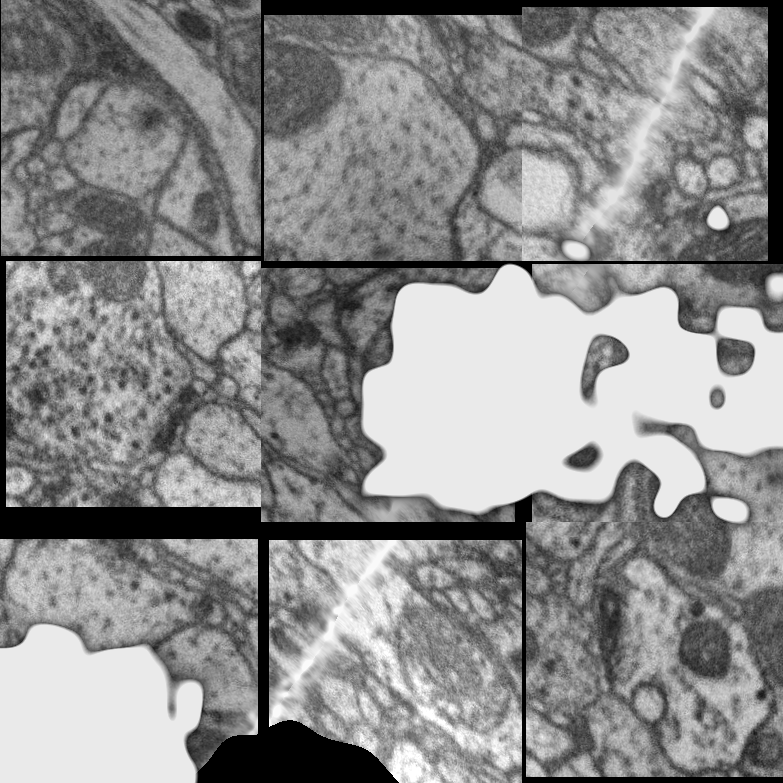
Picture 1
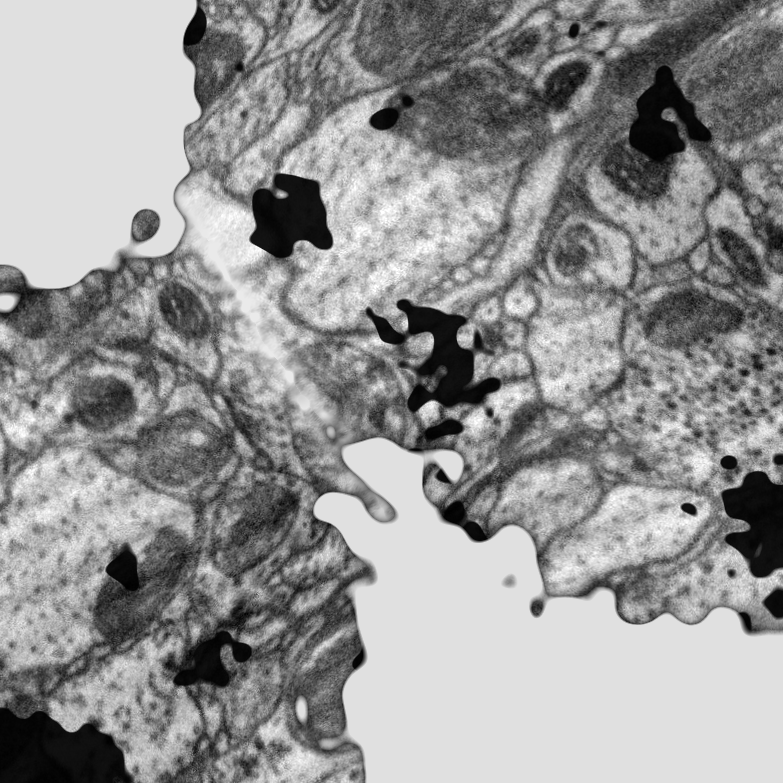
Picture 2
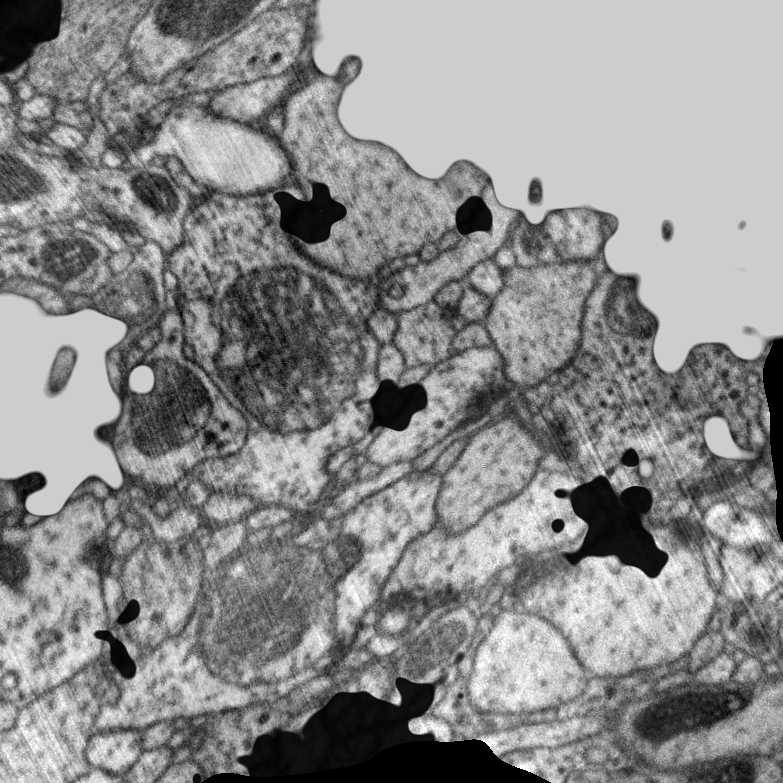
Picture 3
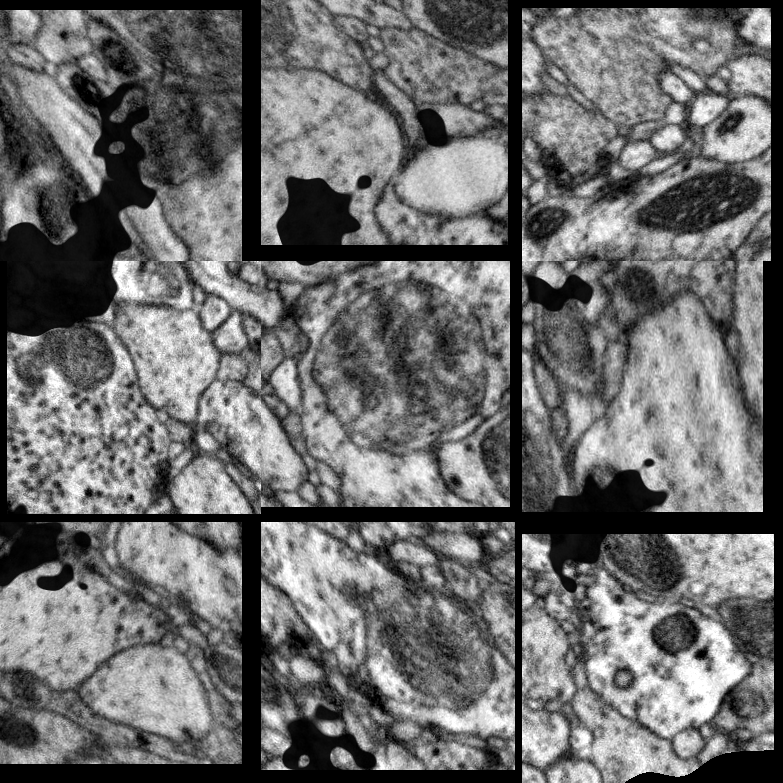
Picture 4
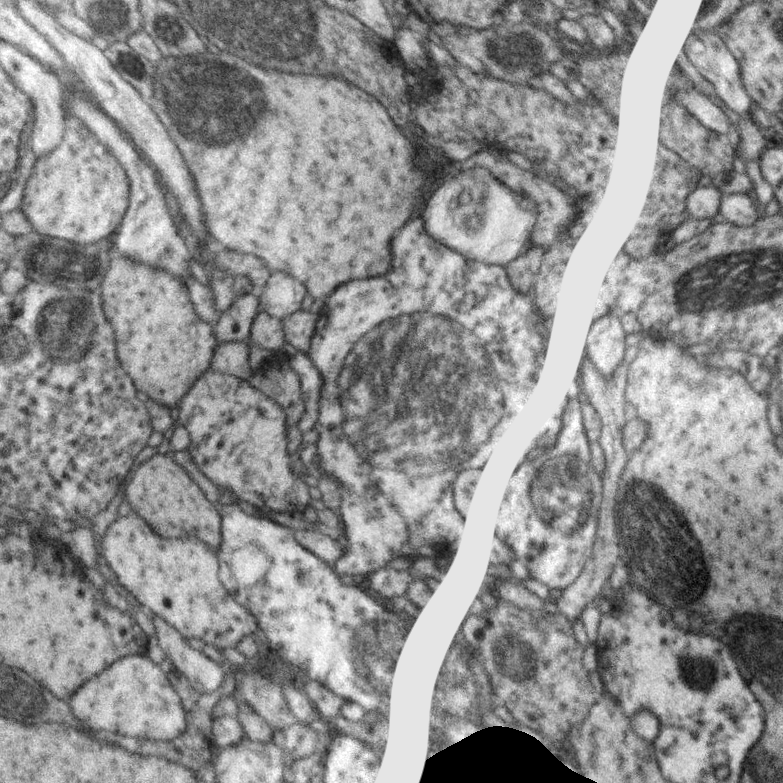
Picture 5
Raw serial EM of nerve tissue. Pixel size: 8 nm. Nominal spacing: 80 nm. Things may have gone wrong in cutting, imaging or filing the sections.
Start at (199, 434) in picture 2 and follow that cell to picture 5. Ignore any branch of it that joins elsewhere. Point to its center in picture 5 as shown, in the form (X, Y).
(604, 341)

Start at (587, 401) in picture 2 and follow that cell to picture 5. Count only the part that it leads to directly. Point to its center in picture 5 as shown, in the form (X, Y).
(162, 346)

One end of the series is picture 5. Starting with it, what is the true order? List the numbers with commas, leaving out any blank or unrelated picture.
5, 1, 4, 3, 2

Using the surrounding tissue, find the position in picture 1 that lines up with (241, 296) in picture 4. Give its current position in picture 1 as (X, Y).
(270, 277)

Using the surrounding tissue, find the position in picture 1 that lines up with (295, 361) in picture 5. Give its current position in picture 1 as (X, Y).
(312, 340)

